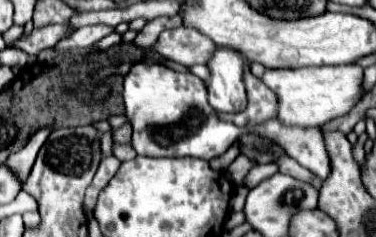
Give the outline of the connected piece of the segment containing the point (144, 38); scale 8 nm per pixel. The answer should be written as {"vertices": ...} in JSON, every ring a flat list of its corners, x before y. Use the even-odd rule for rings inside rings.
{"vertices":[[162,16,162,18,154,18,154,20,146,22,146,26,138,32,134,44,140,46,140,48,150,48,150,44,156,44,156,40,158,40,158,36,160,36,162,30,178,28,180,24,182,24,180,16,172,16,172,18,166,18,166,16]]}

